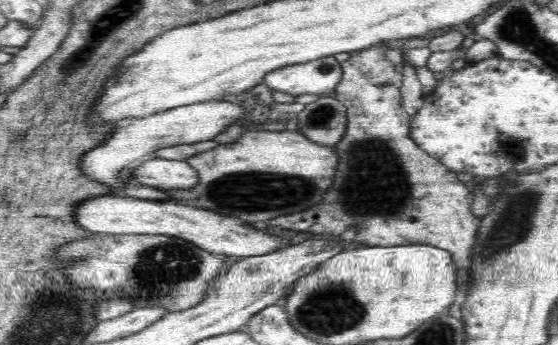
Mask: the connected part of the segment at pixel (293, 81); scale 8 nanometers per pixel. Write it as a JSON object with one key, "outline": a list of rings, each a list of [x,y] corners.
{"outline":[[[332,55],[274,69],[265,74],[263,83],[270,90],[297,97],[300,94],[331,94],[342,77],[340,63]]]}

